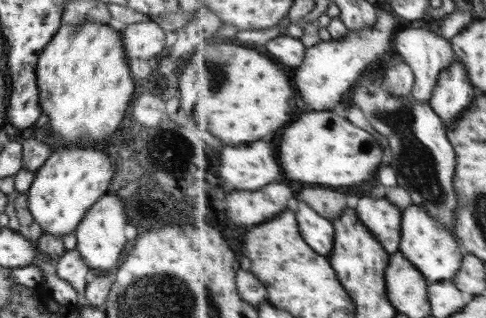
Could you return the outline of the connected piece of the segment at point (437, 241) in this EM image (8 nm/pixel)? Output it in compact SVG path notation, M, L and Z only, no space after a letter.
M411 205L404 212L400 250L425 273L430 284L455 280L463 268L467 252L461 240L444 222L437 220L423 206Z

